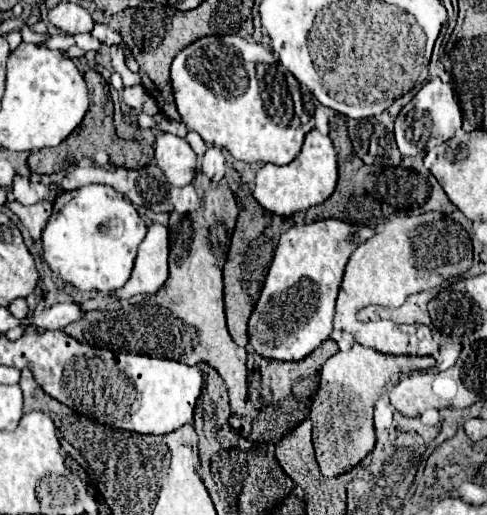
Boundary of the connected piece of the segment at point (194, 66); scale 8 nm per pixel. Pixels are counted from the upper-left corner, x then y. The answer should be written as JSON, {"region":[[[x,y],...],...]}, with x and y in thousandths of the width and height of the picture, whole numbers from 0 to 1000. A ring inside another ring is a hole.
{"region":[[[421,70],[405,82],[388,85],[380,97],[372,97],[355,124],[351,124],[351,159],[355,159],[355,186],[363,214],[388,252],[400,252],[417,272],[423,285],[446,283],[454,289],[470,326],[470,307],[483,315],[515,315],[515,318],[569,318],[585,322],[610,307],[618,295],[626,260],[643,252],[647,245],[569,245],[548,221],[544,206],[536,198],[536,171],[524,148],[528,120],[561,120],[556,97],[536,89],[532,82],[511,82],[495,70]]]}

